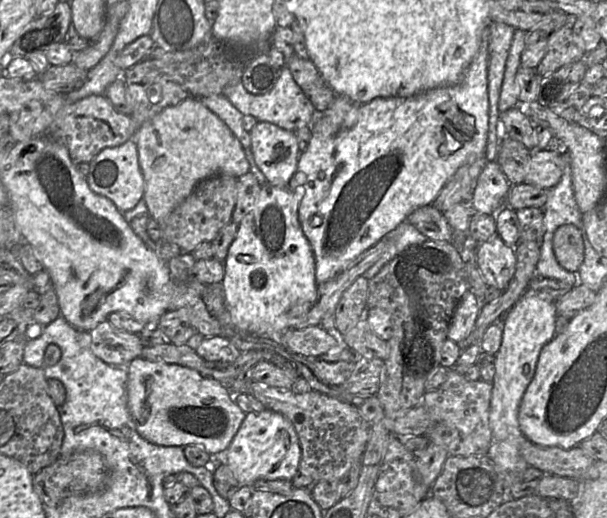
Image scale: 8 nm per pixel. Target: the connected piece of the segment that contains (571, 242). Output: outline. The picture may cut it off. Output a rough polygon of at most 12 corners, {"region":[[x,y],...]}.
{"region":[[560,226],[553,236],[558,263],[576,273],[584,259],[580,230]]}

